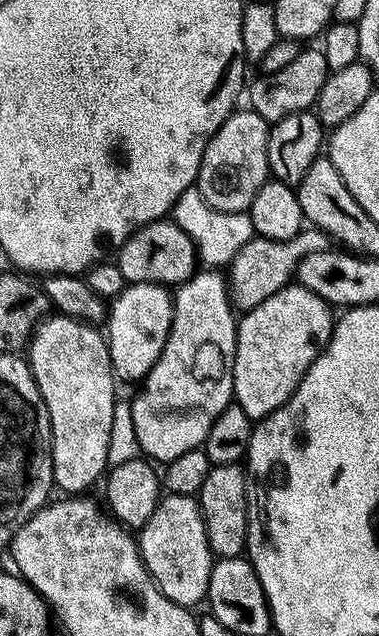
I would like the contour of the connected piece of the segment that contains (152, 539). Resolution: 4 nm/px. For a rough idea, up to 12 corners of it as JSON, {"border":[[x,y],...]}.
{"border":[[163,496],[136,540],[172,603],[207,600],[202,506]]}

